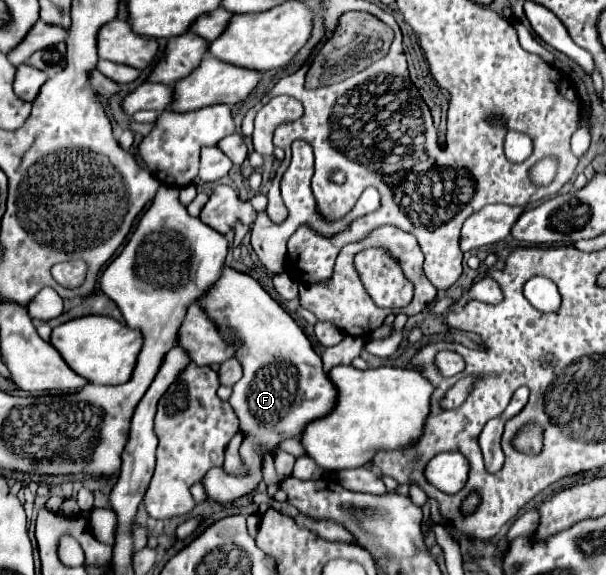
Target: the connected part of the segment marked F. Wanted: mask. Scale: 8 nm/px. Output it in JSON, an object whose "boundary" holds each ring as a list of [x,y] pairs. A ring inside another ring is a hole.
{"boundary":[[[224,265],[220,279],[198,299],[198,305],[206,309],[210,321],[222,329],[226,343],[238,345],[234,357],[240,359],[244,369],[244,377],[232,387],[234,393],[228,403],[236,411],[240,431],[244,433],[240,457],[246,467],[246,475],[236,477],[226,473],[223,467],[216,467],[208,471],[202,481],[210,499],[226,503],[252,493],[260,483],[258,447],[276,451],[282,439],[298,437],[306,421],[324,417],[334,407],[336,389],[322,371],[322,359],[312,349],[312,343],[298,323],[248,273],[240,273]]]}

